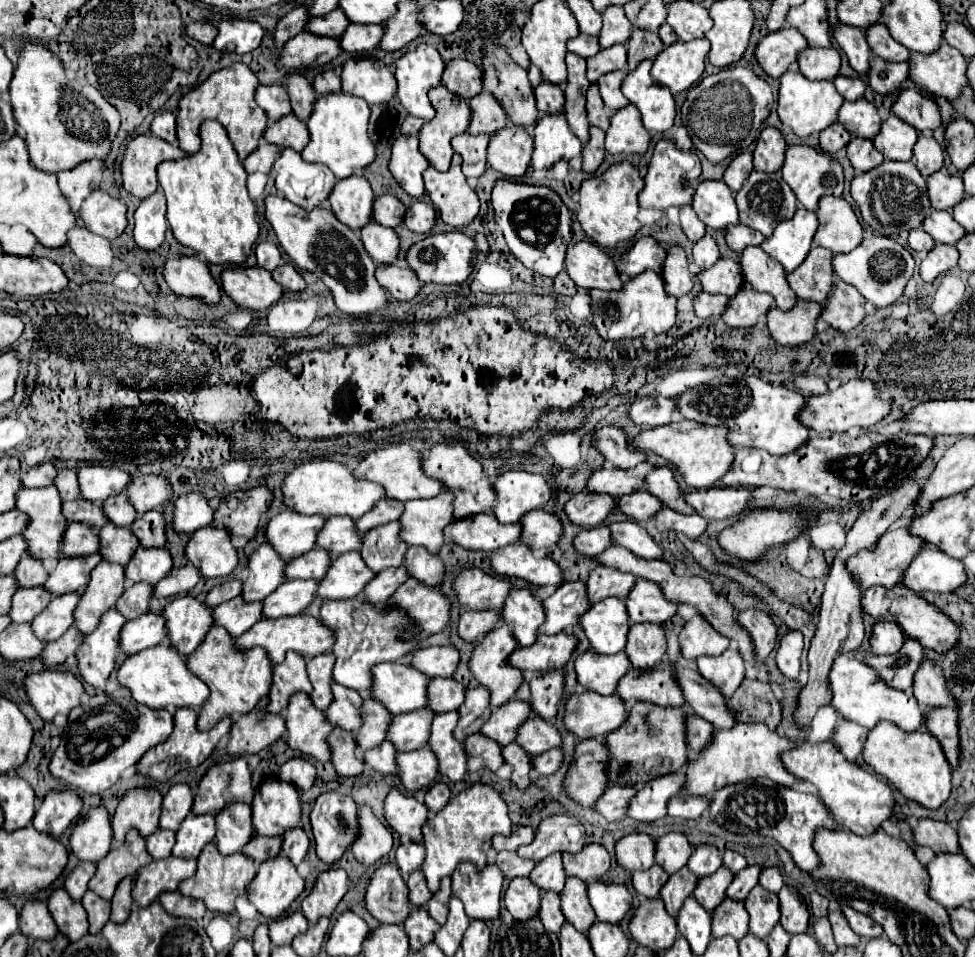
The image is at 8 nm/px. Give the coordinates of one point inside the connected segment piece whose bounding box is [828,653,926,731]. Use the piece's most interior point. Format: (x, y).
(858, 695)

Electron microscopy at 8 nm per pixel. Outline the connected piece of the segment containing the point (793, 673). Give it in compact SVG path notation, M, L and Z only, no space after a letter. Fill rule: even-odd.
M788 631L776 651L776 665L780 673L788 679L798 679L800 673L800 657L802 657L802 633L800 631Z

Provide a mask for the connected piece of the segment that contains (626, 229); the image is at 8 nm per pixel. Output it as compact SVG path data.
M628 163L612 165L604 175L596 175L586 179L580 187L580 201L576 207L576 217L584 229L584 233L600 247L614 249L618 243L632 241L640 231L638 215L638 193L644 189L644 181L638 171Z

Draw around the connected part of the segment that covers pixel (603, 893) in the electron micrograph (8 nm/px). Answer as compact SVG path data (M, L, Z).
M596 881L588 885L588 897L598 915L598 921L608 921L612 925L620 923L632 907L632 895L624 885L606 885Z

